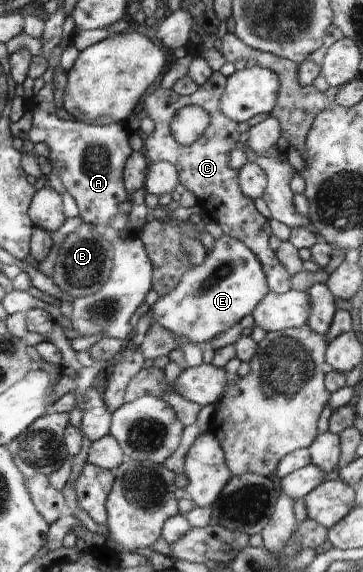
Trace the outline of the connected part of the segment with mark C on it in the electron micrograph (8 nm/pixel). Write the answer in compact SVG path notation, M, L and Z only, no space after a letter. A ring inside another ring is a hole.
M214 70L208 81L198 86L196 92L189 96L180 96L174 90L162 87L152 92L152 95L148 96L144 102L144 115L152 119L156 127L149 137L145 137L144 146L140 152L149 162L167 161L174 165L179 170L180 184L204 200L204 204L202 204L204 210L220 226L223 235L240 240L259 258L262 268L266 270L270 291L286 293L291 291L292 275L284 268L279 256L274 256L268 246L268 240L272 234L271 224L268 224L268 220L254 208L251 198L238 188L239 174L236 174L236 170L230 170L230 166L228 166L228 158L230 158L228 152L234 150L236 138L240 138L241 134L238 134L238 130L236 130L237 123L232 122L219 110L220 98L223 96L226 84L227 78L218 70ZM189 105L202 106L210 114L210 124L194 144L182 146L174 140L174 136L170 132L170 120L180 108Z

